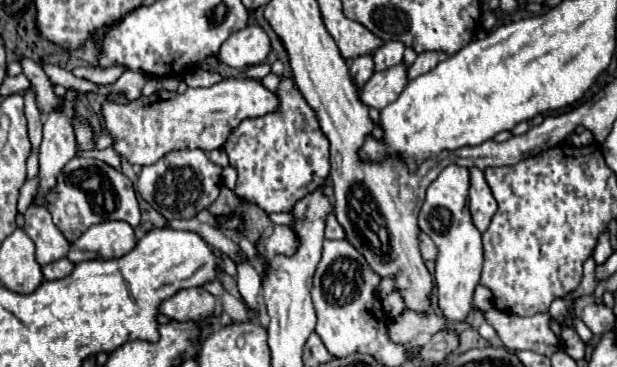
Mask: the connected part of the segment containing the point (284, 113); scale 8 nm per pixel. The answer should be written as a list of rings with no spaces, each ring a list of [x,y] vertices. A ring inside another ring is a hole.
[[[282,76],[276,96],[280,96],[280,108],[276,112],[242,120],[224,144],[230,166],[238,172],[236,198],[256,204],[264,212],[288,212],[296,200],[320,188],[330,174],[328,138],[320,132],[316,112],[312,112],[292,76]]]

